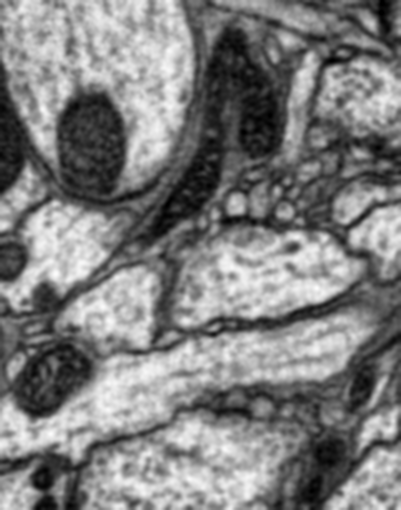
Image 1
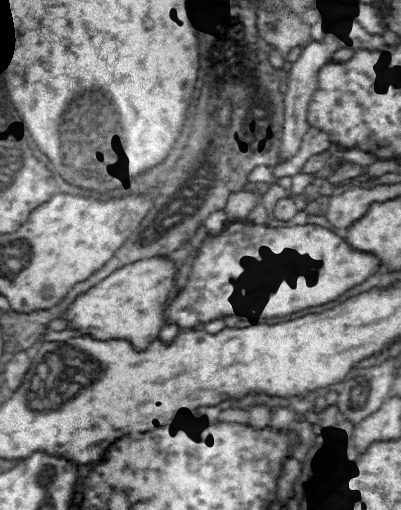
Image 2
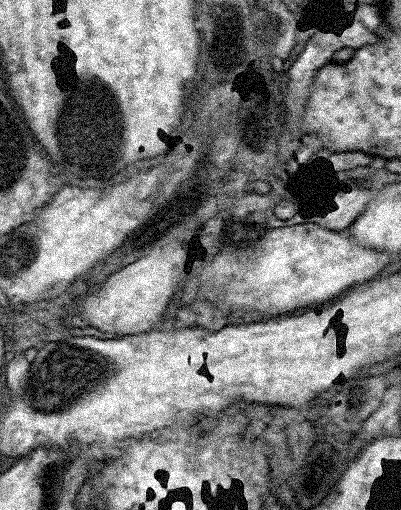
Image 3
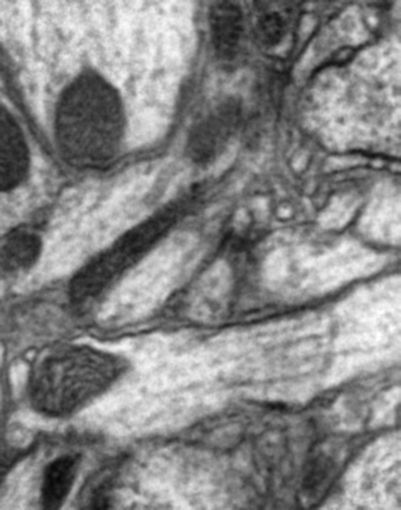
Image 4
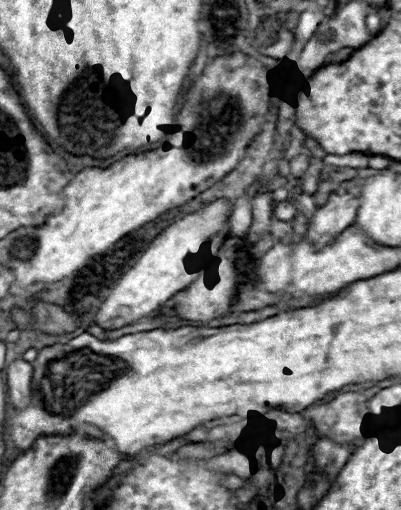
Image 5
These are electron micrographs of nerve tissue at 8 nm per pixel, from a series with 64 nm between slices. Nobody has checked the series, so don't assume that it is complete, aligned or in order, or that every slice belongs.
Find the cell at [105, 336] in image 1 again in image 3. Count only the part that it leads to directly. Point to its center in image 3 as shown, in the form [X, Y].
[134, 301]

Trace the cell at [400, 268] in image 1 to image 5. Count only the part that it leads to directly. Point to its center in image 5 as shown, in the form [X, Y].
[399, 207]

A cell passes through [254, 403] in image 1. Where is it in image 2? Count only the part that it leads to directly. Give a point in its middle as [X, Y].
[260, 416]

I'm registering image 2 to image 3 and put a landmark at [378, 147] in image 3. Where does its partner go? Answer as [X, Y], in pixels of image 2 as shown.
[378, 147]

